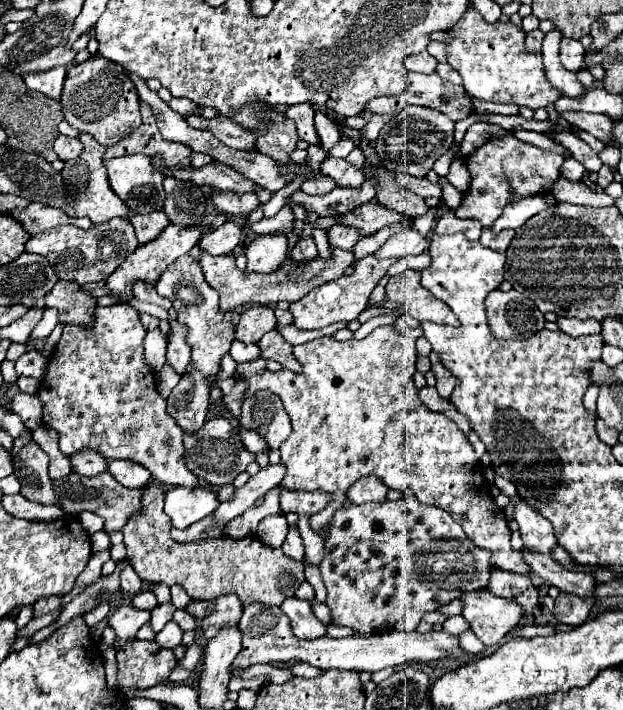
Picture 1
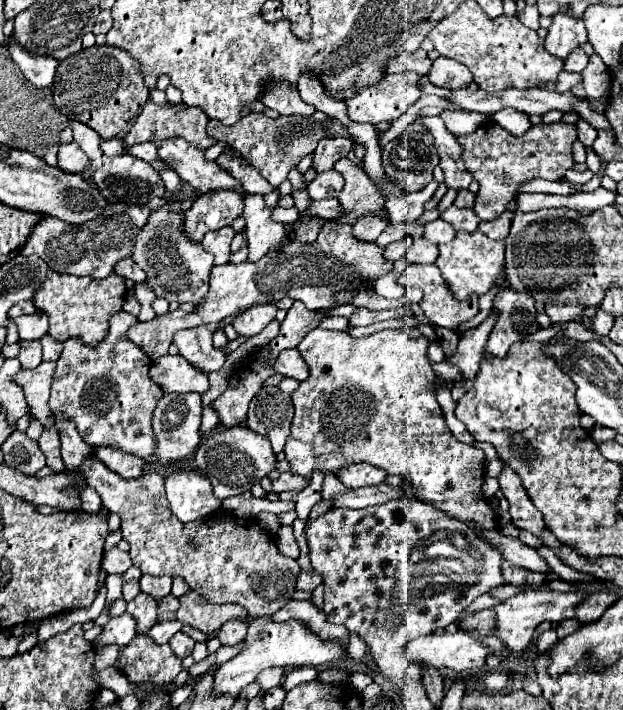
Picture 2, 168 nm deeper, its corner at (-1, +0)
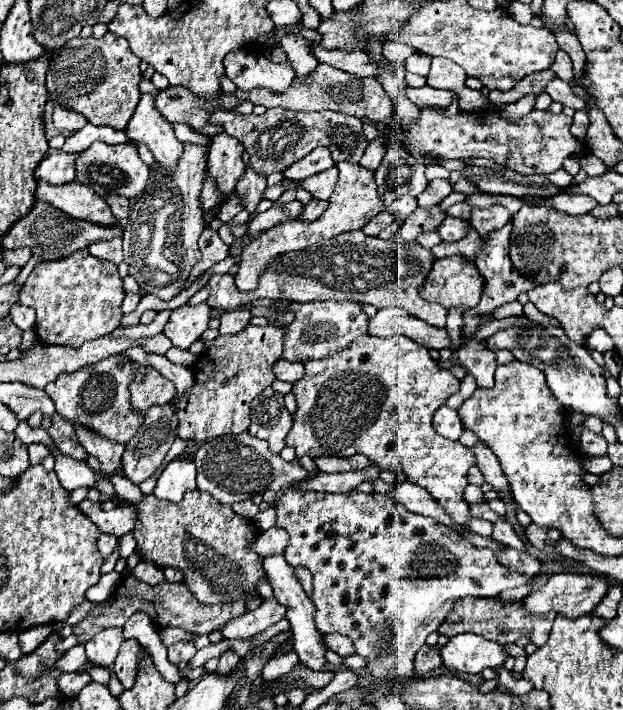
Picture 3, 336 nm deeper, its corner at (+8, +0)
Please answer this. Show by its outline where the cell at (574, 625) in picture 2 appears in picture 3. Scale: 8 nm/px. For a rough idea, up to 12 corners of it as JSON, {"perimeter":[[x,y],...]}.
{"perimeter":[[465,596],[439,634],[471,632],[499,644],[526,636],[540,647],[555,612],[533,616],[523,602]]}

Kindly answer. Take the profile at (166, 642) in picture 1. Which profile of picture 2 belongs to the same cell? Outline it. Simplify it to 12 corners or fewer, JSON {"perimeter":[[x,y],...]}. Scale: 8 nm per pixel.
{"perimeter":[[184,632],[170,638],[176,656],[192,654],[194,640]]}

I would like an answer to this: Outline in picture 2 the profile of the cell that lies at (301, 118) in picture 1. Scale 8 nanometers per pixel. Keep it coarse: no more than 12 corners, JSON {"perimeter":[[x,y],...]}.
{"perimeter":[[272,88],[264,104],[284,116],[312,116],[292,88]]}

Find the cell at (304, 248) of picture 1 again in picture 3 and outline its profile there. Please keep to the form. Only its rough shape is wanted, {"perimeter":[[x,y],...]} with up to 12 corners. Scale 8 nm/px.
{"perimeter":[[317,198],[305,206],[301,218],[315,220],[327,210],[327,200]]}

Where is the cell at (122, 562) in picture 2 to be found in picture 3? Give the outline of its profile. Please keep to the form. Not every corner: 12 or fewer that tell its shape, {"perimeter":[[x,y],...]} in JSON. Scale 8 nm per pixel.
{"perimeter":[[99,532],[97,546],[103,558],[109,558],[117,538],[109,532]]}

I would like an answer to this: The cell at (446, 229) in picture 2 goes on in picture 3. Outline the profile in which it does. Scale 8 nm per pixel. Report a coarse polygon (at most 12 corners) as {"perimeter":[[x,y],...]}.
{"perimeter":[[447,216],[439,236],[445,242],[467,236],[469,220]]}

